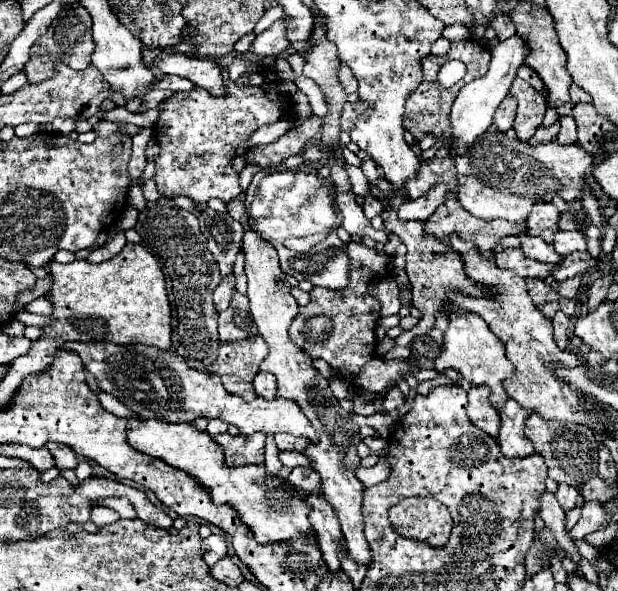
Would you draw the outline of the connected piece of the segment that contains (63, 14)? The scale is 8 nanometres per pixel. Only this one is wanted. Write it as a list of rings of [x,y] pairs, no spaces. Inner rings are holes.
[[[83,6],[65,8],[59,12],[59,16],[51,22],[49,30],[33,44],[31,58],[25,64],[23,72],[27,76],[27,84],[39,84],[55,76],[55,66],[59,62],[65,62],[73,70],[85,70],[91,64],[93,54],[93,36],[91,36],[91,16]]]

